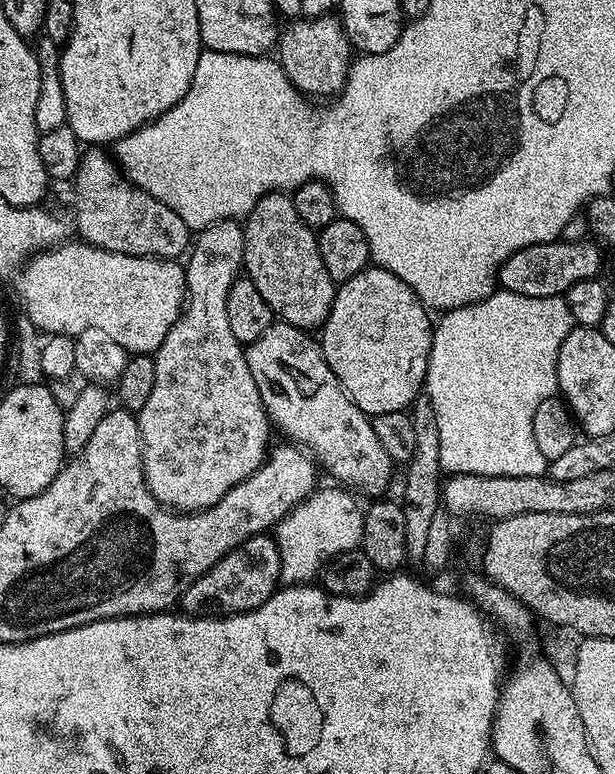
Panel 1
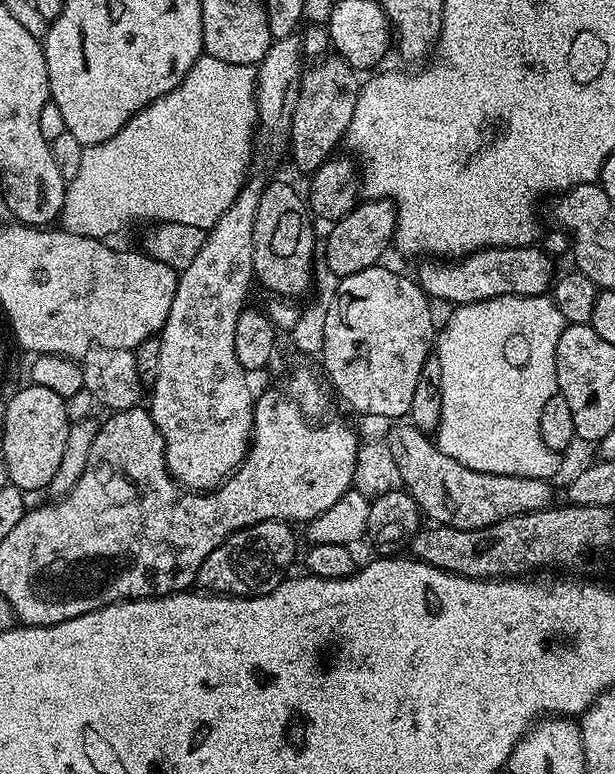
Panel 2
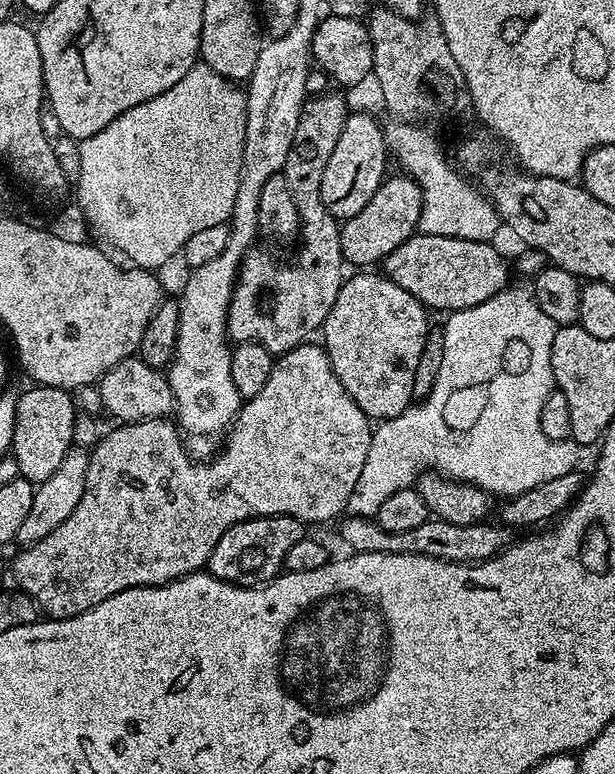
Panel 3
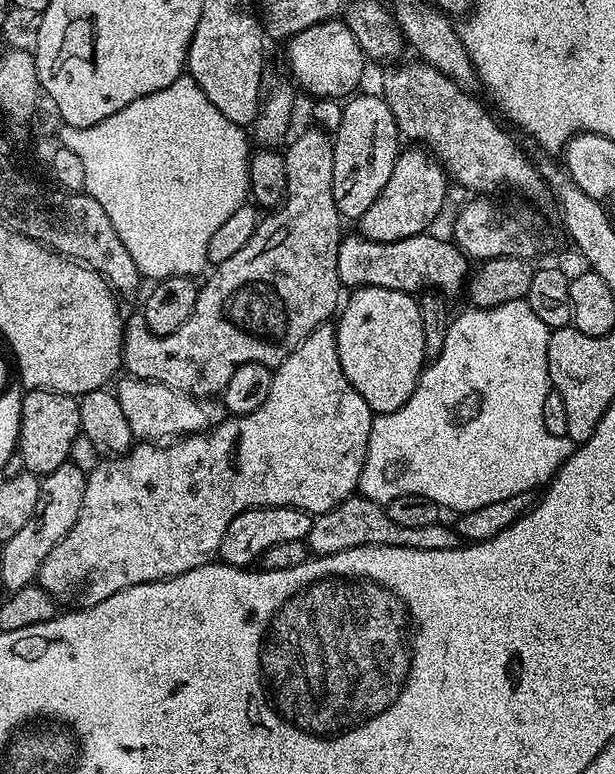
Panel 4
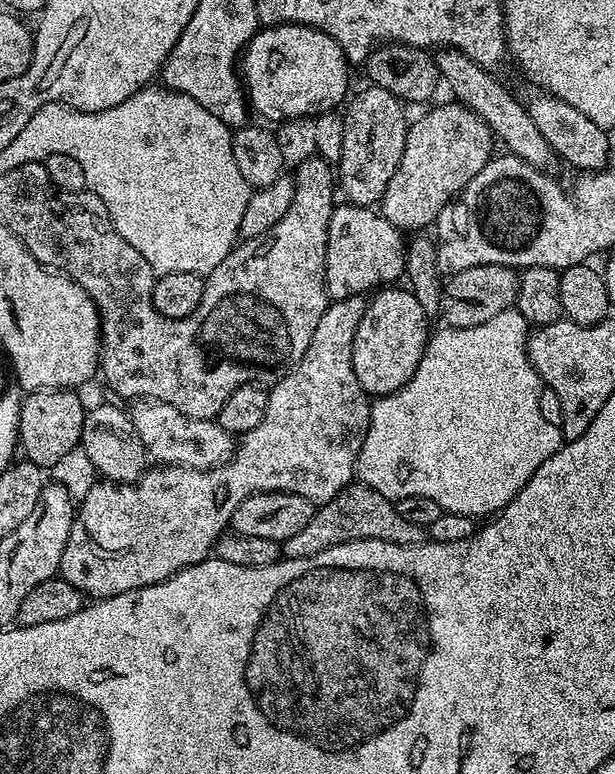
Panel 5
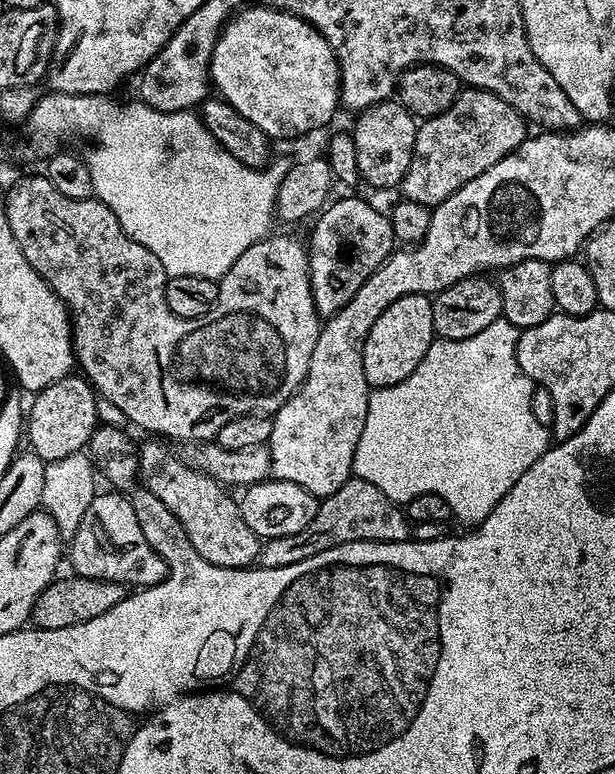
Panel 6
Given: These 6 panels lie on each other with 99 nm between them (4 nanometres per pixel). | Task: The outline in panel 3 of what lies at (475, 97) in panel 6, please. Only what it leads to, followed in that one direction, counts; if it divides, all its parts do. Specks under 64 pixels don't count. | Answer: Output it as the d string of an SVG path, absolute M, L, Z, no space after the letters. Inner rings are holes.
M389 175L384 183L378 186L374 198L366 202L363 210L358 210L354 218L340 224L342 254L349 265L379 265L394 249L402 246L402 242L406 242L417 231L422 214L422 190L411 176L395 175Z

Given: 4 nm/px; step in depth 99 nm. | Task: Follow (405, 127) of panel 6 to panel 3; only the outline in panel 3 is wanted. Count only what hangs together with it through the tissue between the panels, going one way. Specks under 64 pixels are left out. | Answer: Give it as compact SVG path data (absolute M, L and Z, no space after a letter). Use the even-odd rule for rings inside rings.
M353 111L342 126L342 135L338 138L326 170L322 170L322 202L326 210L343 222L354 218L358 210L366 207L366 202L374 198L378 186L383 184L389 171L390 149L385 129L368 112Z

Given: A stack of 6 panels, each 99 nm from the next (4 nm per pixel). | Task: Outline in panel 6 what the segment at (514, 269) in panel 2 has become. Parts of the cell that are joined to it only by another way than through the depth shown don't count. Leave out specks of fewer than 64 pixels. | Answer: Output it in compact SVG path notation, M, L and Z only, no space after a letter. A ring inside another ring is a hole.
M344 196L341 200L335 200L315 217L312 237L307 237L306 240L312 297L316 303L316 311L324 318L342 310L342 306L346 306L346 302L350 302L350 298L358 294L358 286L362 286L362 282L366 282L366 278L370 278L370 274L376 272L380 263L394 251L392 223L383 211L380 213L374 205L367 204L356 196Z

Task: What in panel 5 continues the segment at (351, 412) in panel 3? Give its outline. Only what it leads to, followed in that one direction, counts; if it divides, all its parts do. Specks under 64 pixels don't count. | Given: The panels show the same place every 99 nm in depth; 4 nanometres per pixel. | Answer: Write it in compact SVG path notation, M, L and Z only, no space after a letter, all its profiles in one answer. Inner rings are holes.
M351 296L345 300L334 300L329 303L326 314L322 314L317 328L314 329L314 338L310 338L310 346L306 346L306 354L302 354L300 361L277 384L271 385L266 406L266 418L262 418L262 422L258 422L258 426L254 430L239 437L234 458L229 460L227 464L221 464L218 468L208 468L205 472L197 468L152 466L156 468L149 467L134 484L97 482L90 490L90 494L86 494L86 498L79 501L76 517L72 519L72 529L70 530L70 538L66 542L66 550L62 550L59 579L70 582L70 586L74 586L88 598L117 596L123 592L145 588L151 584L169 580L175 572L181 572L183 568L188 568L191 564L200 564L209 559L213 555L216 541L229 531L234 510L238 510L238 506L242 502L246 502L246 498L259 492L289 492L306 498L313 506L319 506L330 502L330 498L334 498L346 485L353 483L356 476L356 459L362 450L362 442L366 438L366 430L372 413L370 397L367 392L362 390L362 386L358 382L358 374L354 374L354 358L352 357L354 330L358 330L358 322L362 322L365 303L364 296Z

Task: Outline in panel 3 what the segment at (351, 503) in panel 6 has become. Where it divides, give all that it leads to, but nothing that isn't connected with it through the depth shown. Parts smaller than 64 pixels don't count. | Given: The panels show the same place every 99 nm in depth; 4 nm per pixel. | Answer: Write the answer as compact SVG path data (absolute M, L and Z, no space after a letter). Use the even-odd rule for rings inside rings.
M348 514L339 521L339 524L340 536L352 547L349 549L353 553L405 552L415 556L433 556L439 560L449 560L455 564L478 564L481 560L488 560L497 552L504 551L510 543L509 529L499 522L455 524L454 522L430 518L426 522L422 522L422 526L417 526L415 530L391 532L390 530L382 530L382 526L377 524L375 519Z

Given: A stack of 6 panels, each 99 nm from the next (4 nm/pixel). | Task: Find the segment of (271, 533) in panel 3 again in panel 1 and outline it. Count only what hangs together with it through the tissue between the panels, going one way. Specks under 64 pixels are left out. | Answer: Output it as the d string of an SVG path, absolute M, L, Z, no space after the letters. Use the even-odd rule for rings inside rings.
M271 535L252 536L230 554L223 556L202 578L198 578L178 598L178 604L189 616L236 616L239 612L253 612L271 598L281 583L280 551Z

